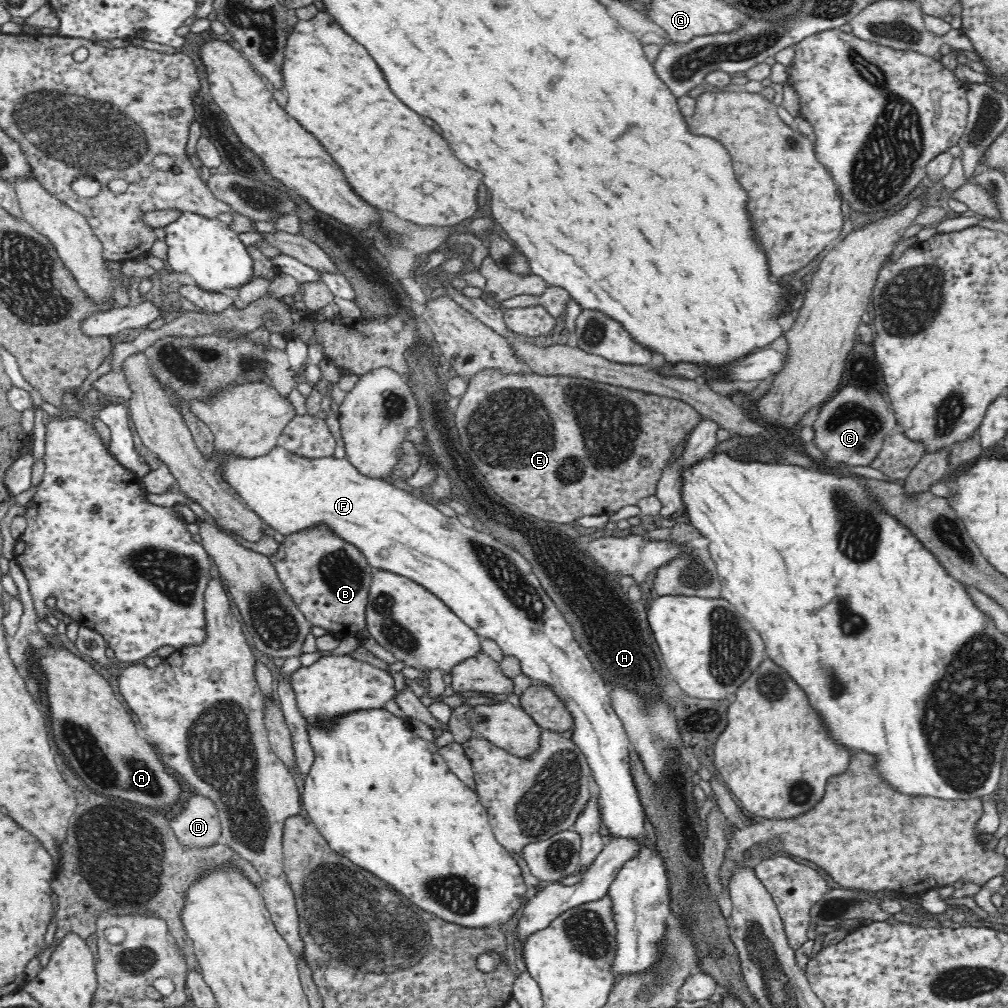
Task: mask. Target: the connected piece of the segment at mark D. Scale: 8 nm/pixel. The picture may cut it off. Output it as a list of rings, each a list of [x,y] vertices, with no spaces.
[[[194,794],[188,798],[182,814],[169,820],[170,828],[180,846],[187,850],[212,848],[221,836],[221,822],[211,800]]]

